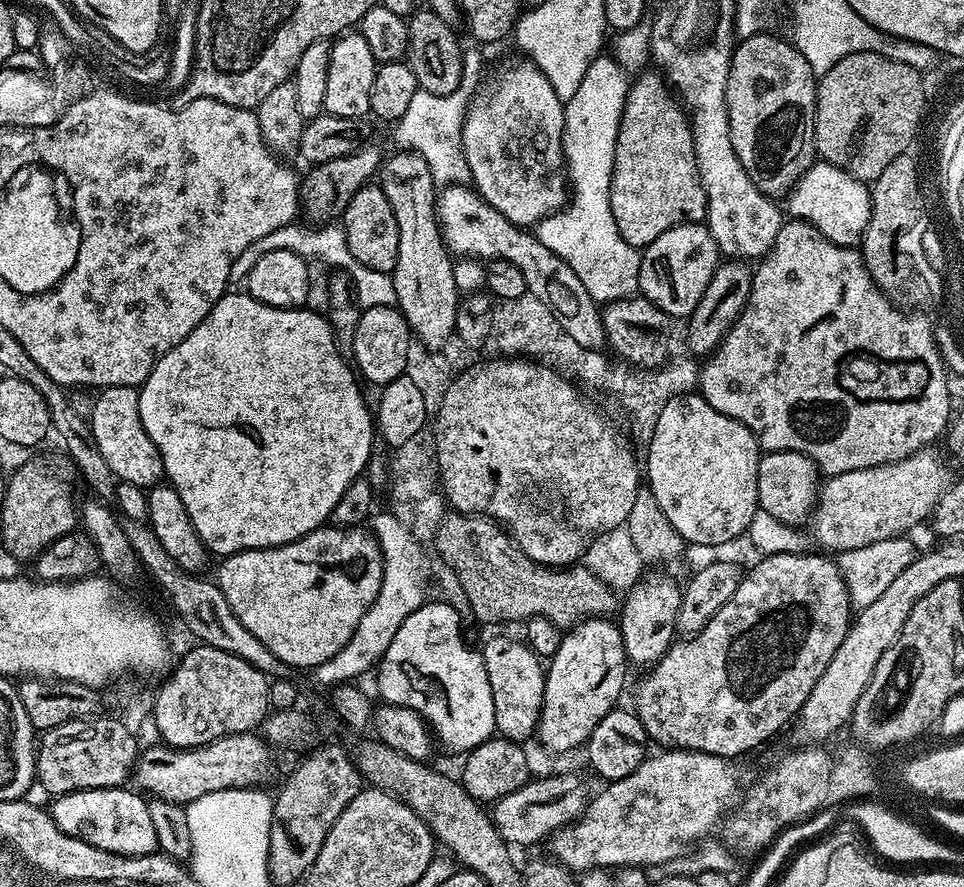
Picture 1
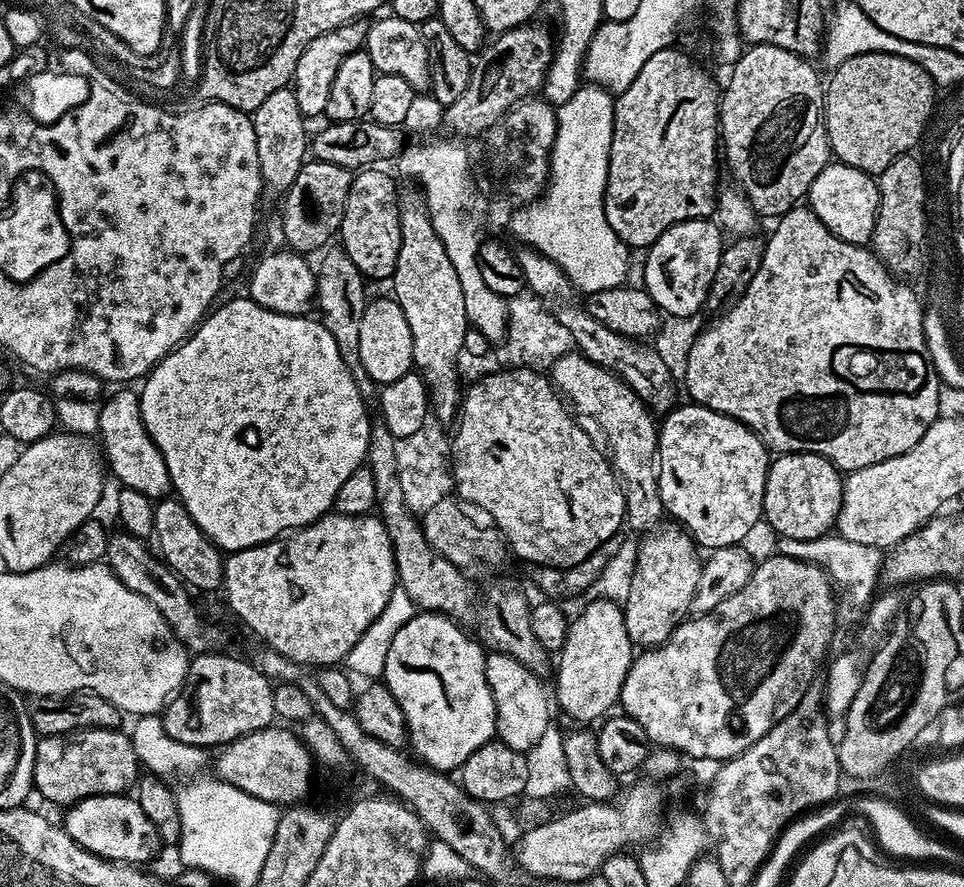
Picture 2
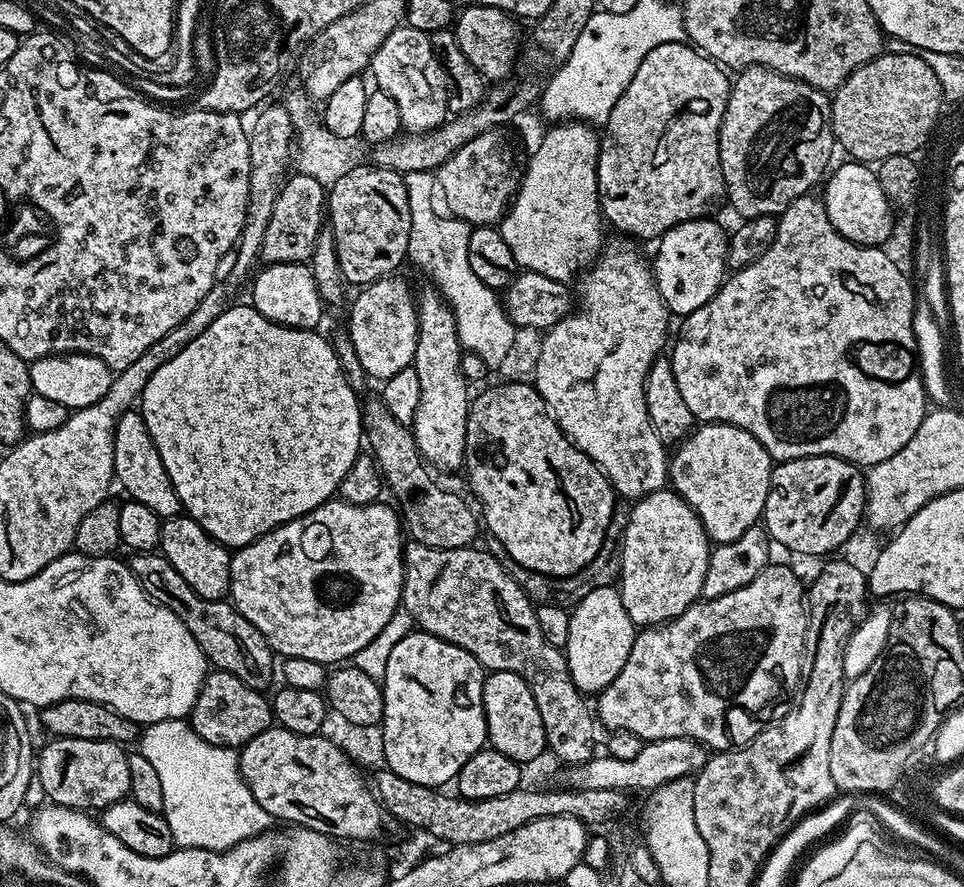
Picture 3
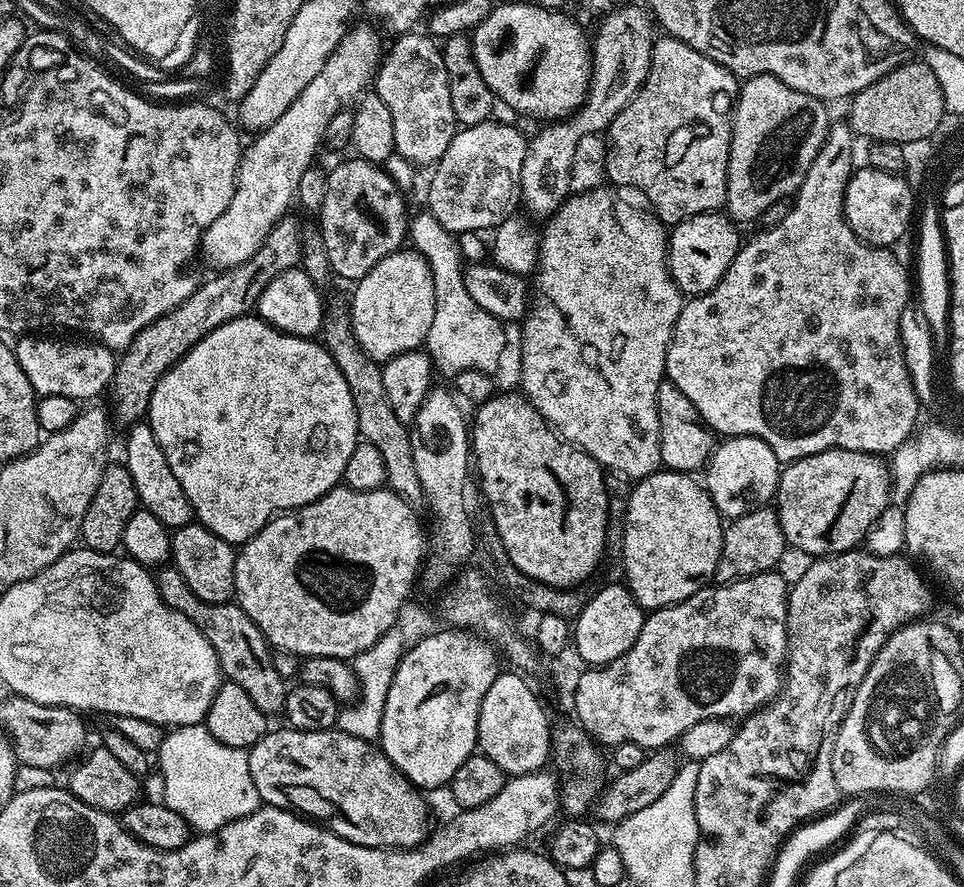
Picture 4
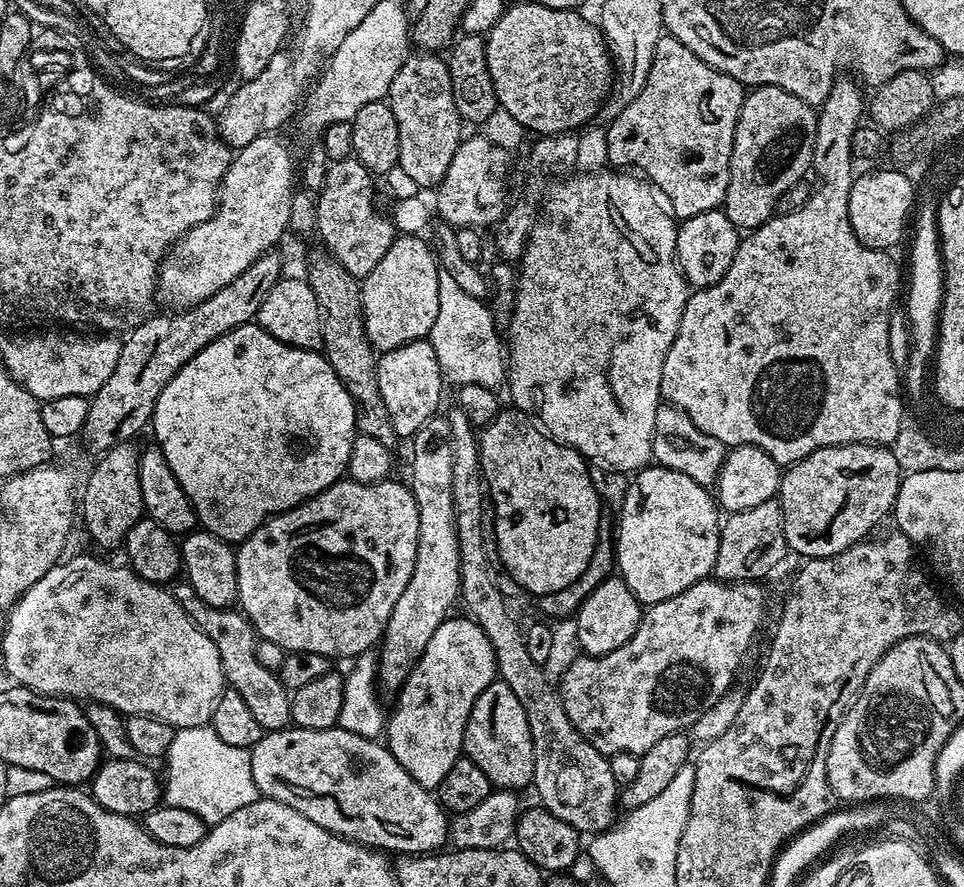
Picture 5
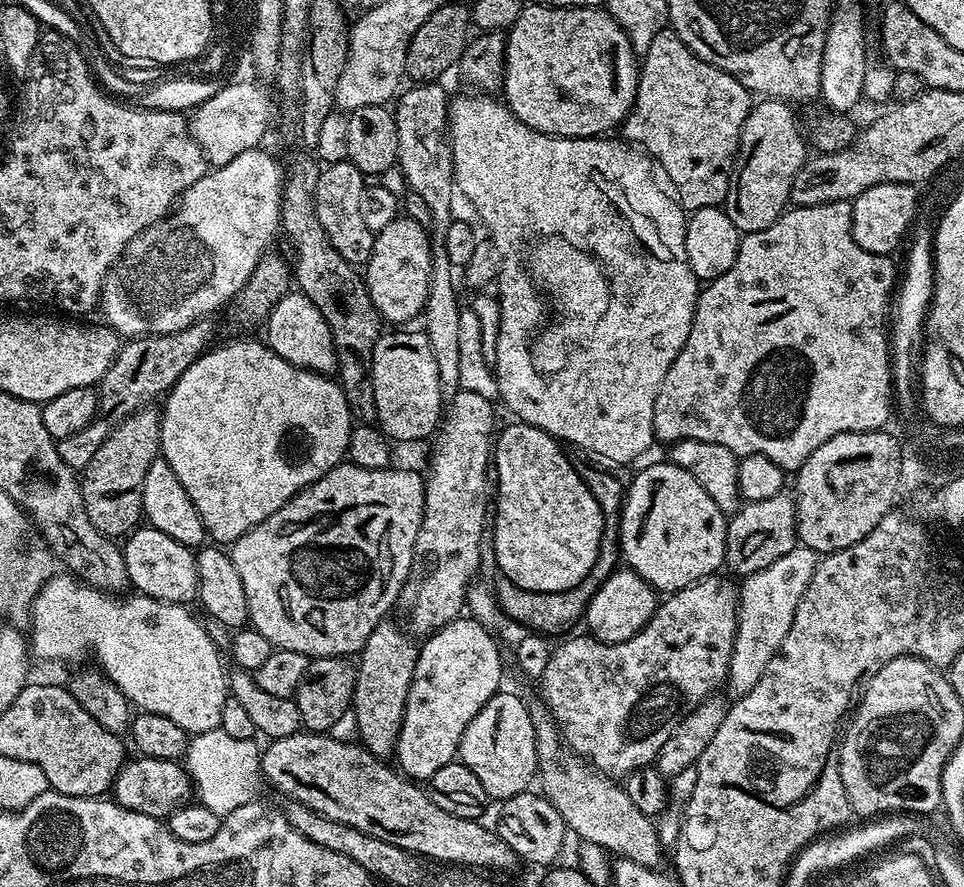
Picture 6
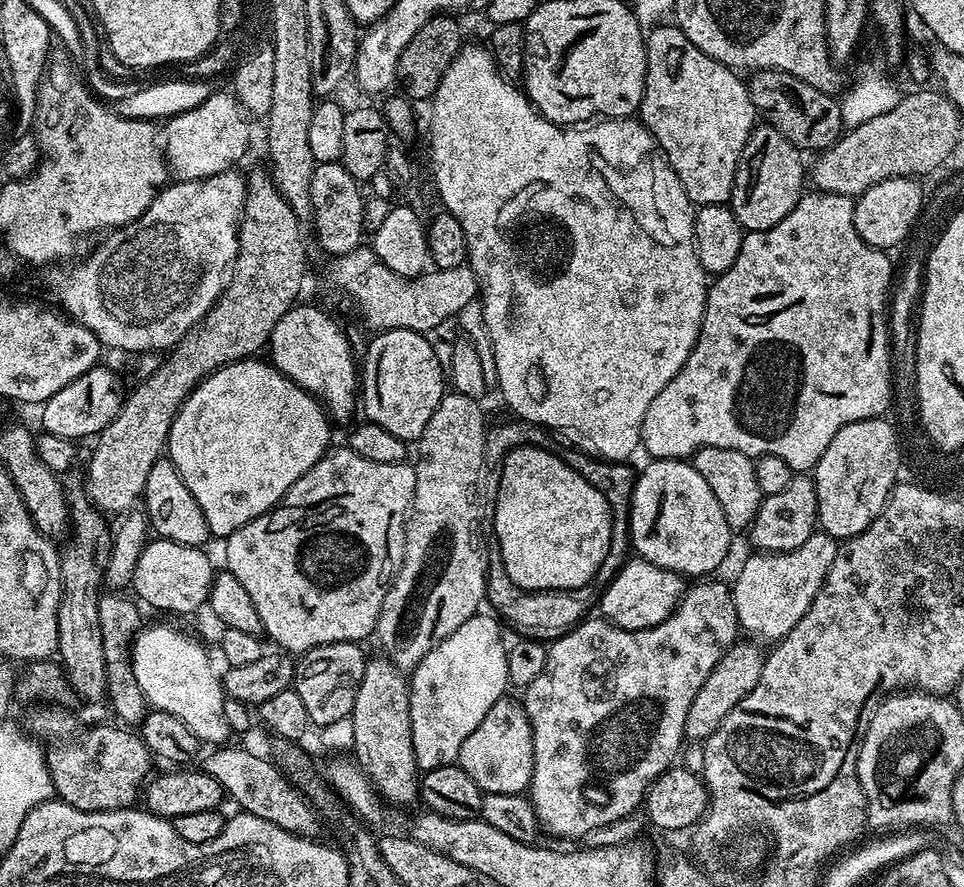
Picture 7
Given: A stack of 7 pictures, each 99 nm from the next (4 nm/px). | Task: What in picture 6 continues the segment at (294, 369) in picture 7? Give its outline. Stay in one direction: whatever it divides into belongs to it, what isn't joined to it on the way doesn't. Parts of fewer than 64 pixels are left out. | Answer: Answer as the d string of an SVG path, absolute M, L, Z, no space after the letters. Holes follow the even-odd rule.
M290 290L282 297L268 315L266 329L268 337L266 343L286 362L290 362L299 368L308 368L311 372L332 374L336 370L336 351L334 350L334 338L330 334L330 326L326 326L326 318L299 290Z

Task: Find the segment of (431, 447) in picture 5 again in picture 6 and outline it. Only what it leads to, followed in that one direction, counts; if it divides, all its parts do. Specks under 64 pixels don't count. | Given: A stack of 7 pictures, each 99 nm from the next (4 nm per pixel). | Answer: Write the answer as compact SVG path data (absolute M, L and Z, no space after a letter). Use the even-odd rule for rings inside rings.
M385 618L378 626L374 626L370 638L358 656L360 664L358 660L356 695L352 698L359 743L381 758L388 758L391 752L393 755L397 751L418 655L417 641L412 641L413 637L397 624L392 618Z

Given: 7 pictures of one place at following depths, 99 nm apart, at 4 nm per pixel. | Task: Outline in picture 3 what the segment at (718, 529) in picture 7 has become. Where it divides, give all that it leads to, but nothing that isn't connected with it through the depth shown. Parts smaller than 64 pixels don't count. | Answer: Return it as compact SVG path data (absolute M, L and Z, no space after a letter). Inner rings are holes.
M671 490L641 496L631 505L624 531L618 587L622 606L637 626L659 626L701 599L710 541L698 514Z

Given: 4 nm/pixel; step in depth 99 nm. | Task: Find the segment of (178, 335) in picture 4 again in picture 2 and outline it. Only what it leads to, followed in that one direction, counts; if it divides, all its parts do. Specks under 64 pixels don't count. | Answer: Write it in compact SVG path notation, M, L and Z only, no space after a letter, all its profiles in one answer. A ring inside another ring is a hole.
M315 158L309 159L300 167L298 178L282 197L284 213L280 216L280 224L284 227L284 236L288 239L287 247L291 251L301 254L319 253L339 233L346 194L352 185L353 175L351 168L331 165L330 162Z

